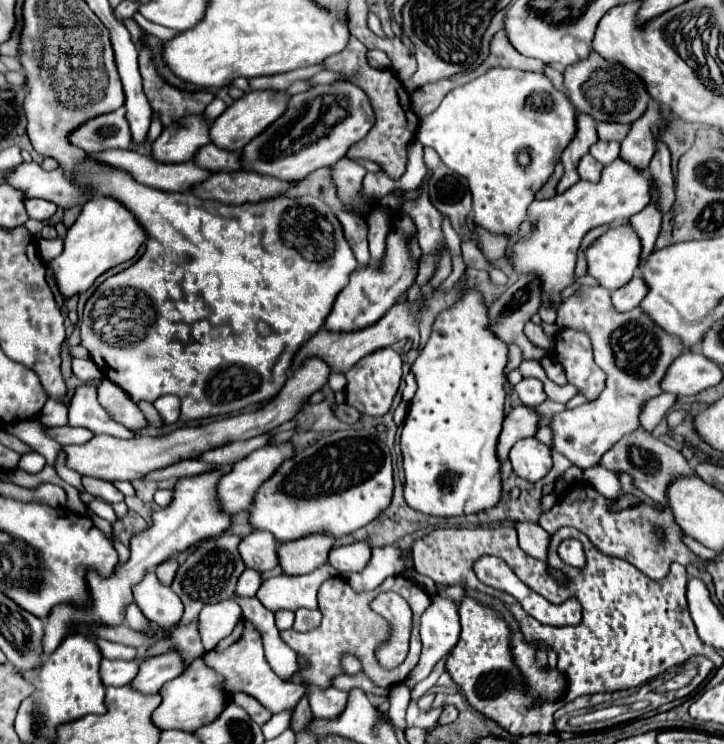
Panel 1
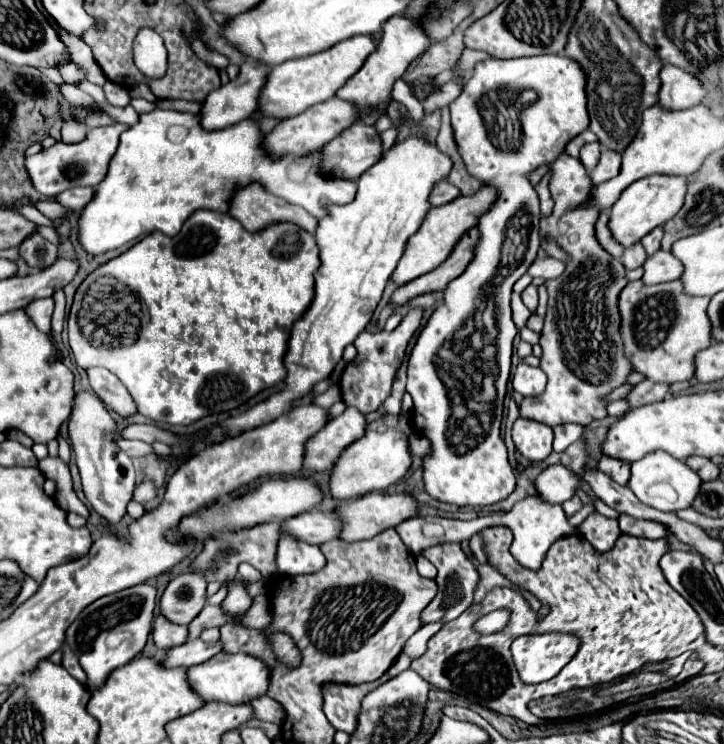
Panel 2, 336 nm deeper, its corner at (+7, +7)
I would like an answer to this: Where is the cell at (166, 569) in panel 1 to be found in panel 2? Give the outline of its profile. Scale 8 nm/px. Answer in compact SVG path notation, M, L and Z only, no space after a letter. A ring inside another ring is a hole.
M138 584L88 604L86 610L82 610L80 616L68 626L66 644L78 656L78 662L88 678L88 688L98 690L112 670L124 666L124 662L130 662L142 652L152 630L154 608L156 590L150 584Z

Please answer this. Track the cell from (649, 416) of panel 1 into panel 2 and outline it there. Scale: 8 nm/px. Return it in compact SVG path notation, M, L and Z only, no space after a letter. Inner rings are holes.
M654 450L644 458L632 462L632 476L628 480L628 488L646 506L652 506L662 512L678 512L678 510L690 508L690 504L694 502L700 490L700 478L684 462L672 458L668 452Z

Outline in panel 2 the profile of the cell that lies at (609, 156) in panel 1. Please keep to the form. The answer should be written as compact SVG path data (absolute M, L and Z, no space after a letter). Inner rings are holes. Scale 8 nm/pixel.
M602 150L602 158L596 164L596 168L592 168L590 178L594 184L598 182L606 182L610 178L614 178L620 172L620 164L622 164L622 156L618 152L612 150Z

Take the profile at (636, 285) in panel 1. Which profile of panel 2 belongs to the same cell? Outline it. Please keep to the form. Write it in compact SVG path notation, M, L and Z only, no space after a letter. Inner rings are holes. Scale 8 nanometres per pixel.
M658 250L654 256L650 256L644 264L644 276L642 280L646 284L660 284L660 282L672 282L678 280L684 272L682 262L666 250Z

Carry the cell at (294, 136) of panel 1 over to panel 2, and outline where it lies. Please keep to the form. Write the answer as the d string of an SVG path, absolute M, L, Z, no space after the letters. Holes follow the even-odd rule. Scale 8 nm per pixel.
M406 14L392 16L384 24L384 34L382 34L382 40L380 40L376 52L372 52L368 56L364 66L336 92L336 96L344 98L344 100L352 100L358 106L362 106L364 110L368 106L382 110L382 106L386 106L392 100L390 90L392 90L394 82L406 72L410 62L414 62L420 54L424 54L430 48L430 44L432 44L432 40L428 38L428 34L424 34L424 28L414 18L408 18Z

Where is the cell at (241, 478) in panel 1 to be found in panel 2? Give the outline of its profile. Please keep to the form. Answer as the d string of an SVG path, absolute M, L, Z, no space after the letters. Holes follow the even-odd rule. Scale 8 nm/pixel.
M346 408L344 414L332 418L316 436L306 442L304 470L332 470L336 458L352 442L362 438L366 432L366 418L356 408Z

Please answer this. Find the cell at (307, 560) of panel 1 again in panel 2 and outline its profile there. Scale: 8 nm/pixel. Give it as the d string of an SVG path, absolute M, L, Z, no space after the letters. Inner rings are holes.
M372 492L366 494L364 498L358 498L354 502L342 504L336 510L344 522L344 530L342 530L342 540L344 542L358 542L358 540L368 540L372 536L376 536L378 532L384 532L388 528L396 528L400 522L418 516L420 512L420 502L412 496L412 494L380 494L380 492Z

